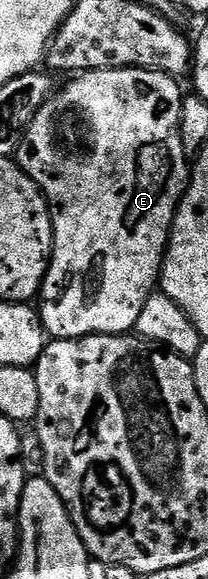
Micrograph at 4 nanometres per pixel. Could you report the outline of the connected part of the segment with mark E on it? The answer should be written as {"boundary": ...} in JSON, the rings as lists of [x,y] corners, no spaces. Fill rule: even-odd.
{"boundary":[[[120,67],[108,68],[99,71],[84,71],[75,74],[70,80],[71,83],[57,93],[51,94],[46,100],[43,107],[39,107],[29,120],[26,134],[22,136],[22,144],[18,146],[16,152],[16,162],[19,167],[25,171],[26,175],[45,195],[47,203],[50,204],[50,218],[54,220],[54,252],[50,255],[50,267],[46,271],[46,276],[42,282],[42,290],[40,292],[40,300],[42,299],[42,307],[40,306],[40,314],[42,316],[42,326],[46,329],[46,334],[50,339],[82,339],[86,335],[124,335],[134,331],[136,325],[136,317],[140,317],[140,309],[144,309],[144,301],[148,301],[150,295],[155,294],[156,288],[160,283],[162,274],[162,260],[166,257],[166,244],[170,242],[170,228],[174,225],[174,215],[178,211],[178,207],[182,204],[182,199],[186,195],[186,184],[190,182],[192,174],[191,164],[188,162],[188,156],[182,142],[178,136],[178,122],[180,121],[180,109],[182,108],[182,100],[184,91],[178,88],[179,80],[172,75],[165,75],[159,71],[145,71],[139,67]]]}

